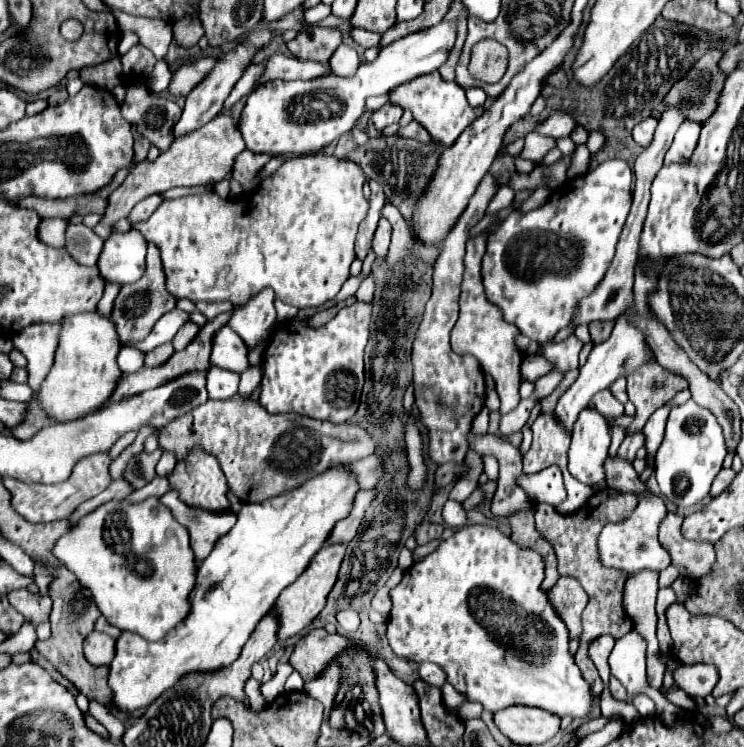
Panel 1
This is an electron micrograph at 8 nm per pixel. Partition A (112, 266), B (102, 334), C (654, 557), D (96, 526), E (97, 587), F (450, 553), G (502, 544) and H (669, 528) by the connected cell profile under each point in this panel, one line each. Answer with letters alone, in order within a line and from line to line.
A
B
C
D E
F G
H

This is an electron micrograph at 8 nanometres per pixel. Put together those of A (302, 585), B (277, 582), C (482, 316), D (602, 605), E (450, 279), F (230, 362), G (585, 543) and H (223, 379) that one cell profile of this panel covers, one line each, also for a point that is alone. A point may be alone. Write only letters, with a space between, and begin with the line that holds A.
A
B
C
D G
E
F
H

